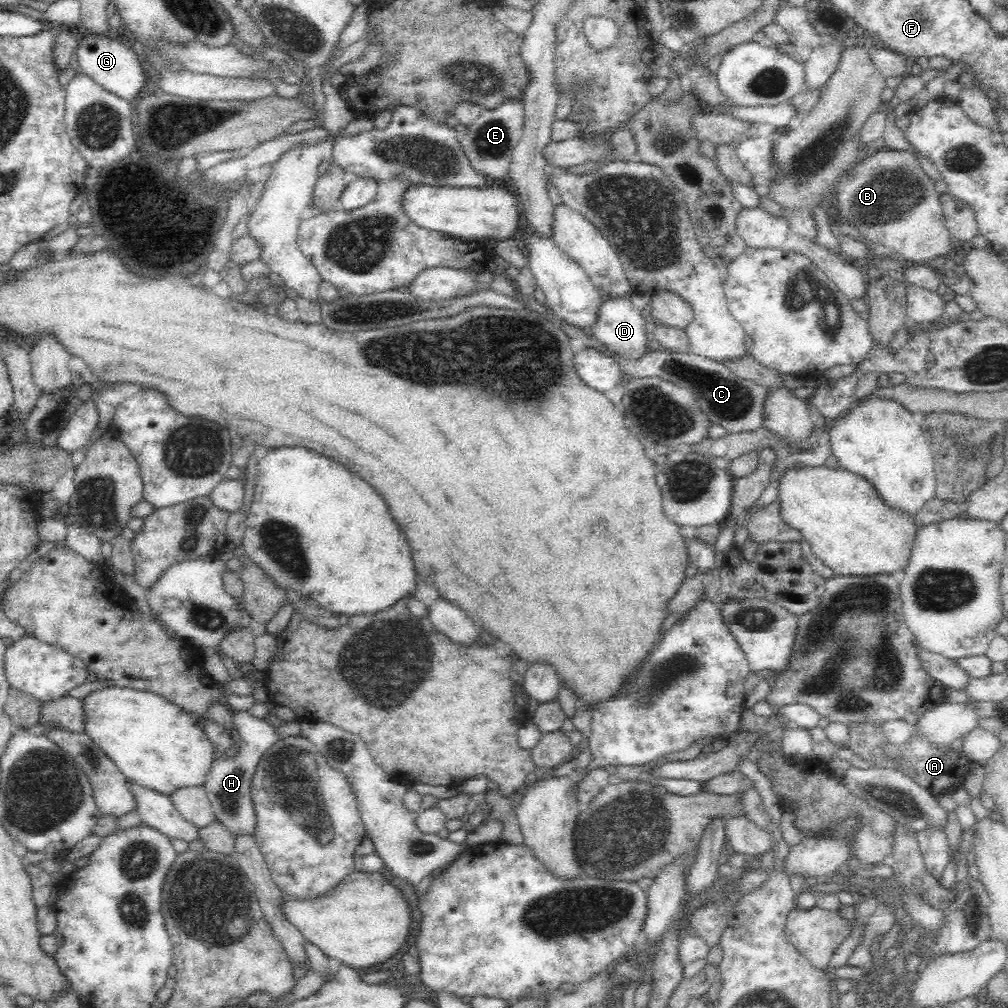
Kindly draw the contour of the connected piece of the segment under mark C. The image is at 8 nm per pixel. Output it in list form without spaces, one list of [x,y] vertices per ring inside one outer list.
[[[662,348],[660,351],[648,353],[648,356],[637,361],[620,358],[619,364],[620,368],[629,374],[631,378],[661,378],[687,388],[695,396],[704,414],[709,416],[714,424],[724,425],[724,427],[727,428],[727,430],[731,430],[732,433],[763,427],[765,404],[772,389],[760,386],[754,381],[744,380],[736,376],[724,363],[717,363],[709,358],[684,351],[670,351]]]

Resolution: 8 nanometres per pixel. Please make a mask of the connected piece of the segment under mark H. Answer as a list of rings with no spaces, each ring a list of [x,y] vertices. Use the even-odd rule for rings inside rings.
[[[249,711],[235,712],[233,722],[235,722],[238,736],[240,736],[240,750],[234,756],[225,756],[212,764],[205,782],[204,792],[210,801],[216,820],[230,831],[232,837],[236,839],[238,837],[252,837],[255,840],[259,818],[253,799],[254,777],[264,754],[281,737],[269,719],[256,718]]]

